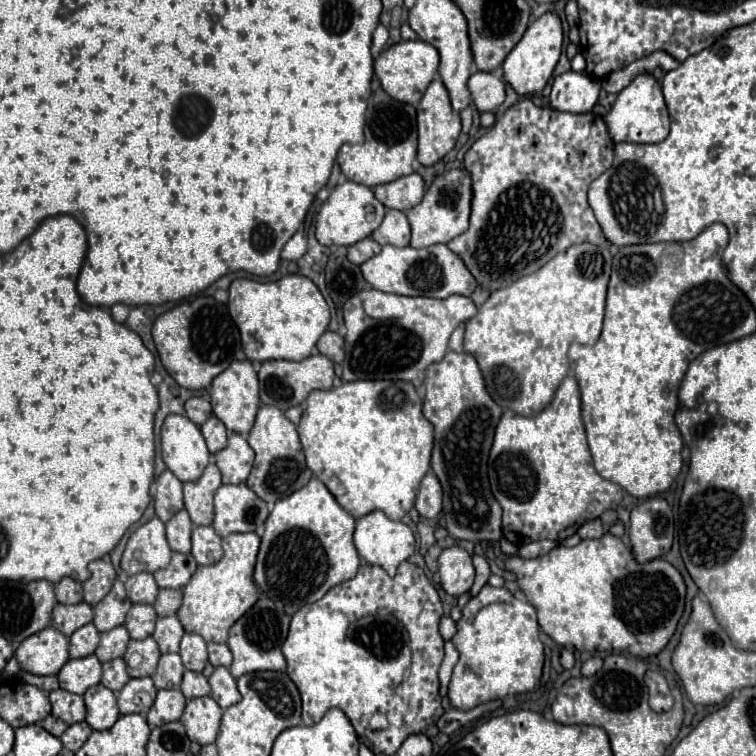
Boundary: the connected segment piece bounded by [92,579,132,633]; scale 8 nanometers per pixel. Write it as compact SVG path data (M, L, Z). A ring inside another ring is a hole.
M116 579L110 593L100 603L94 605L94 621L92 623L96 625L96 629L100 633L110 631L110 629L124 623L130 607L132 607L132 603L128 601L128 595L124 591L124 583Z

